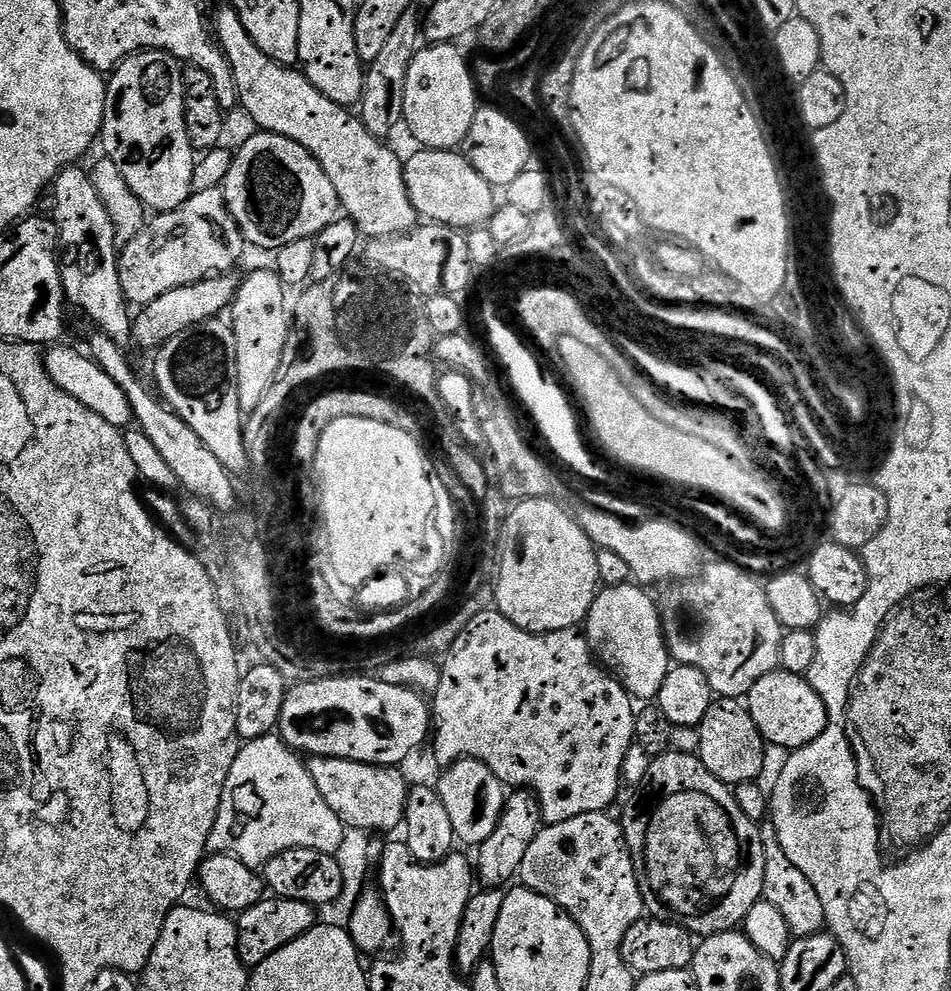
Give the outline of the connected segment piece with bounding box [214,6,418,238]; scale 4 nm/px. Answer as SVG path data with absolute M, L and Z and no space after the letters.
M225 6L217 14L214 40L220 45L220 51L228 59L228 65L232 67L239 107L241 109L244 107L248 111L248 116L257 124L255 126L257 129L290 138L317 159L322 170L333 182L340 199L340 207L346 213L347 219L352 220L365 237L366 235L368 238L403 236L404 233L411 232L417 227L416 208L412 205L412 196L408 193L408 184L404 181L404 165L401 157L396 157L384 145L386 143L381 137L372 136L359 115L351 116L353 113L349 109L330 102L326 94L319 92L306 79L303 71L286 64L276 64L269 56L262 54L254 38L246 34L246 26L242 26L242 18L238 18L238 14L231 6Z

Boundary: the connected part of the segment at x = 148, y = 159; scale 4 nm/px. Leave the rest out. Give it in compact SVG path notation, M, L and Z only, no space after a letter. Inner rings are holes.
M135 52L115 68L107 81L108 108L104 112L102 129L103 155L117 164L122 177L134 186L141 203L160 212L173 212L180 208L194 191L198 153L192 147L190 134L186 130L184 71L181 61L175 60L168 52Z

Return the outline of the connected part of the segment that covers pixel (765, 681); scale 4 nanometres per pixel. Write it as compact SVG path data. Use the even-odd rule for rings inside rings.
M785 670L766 674L748 691L746 704L769 745L795 750L814 742L828 729L828 707L803 675Z

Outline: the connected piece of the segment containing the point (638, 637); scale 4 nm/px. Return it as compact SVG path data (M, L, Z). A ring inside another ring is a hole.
M632 582L597 591L596 600L588 612L586 635L588 645L591 646L593 653L619 677L624 687L628 689L629 696L637 701L655 701L660 695L662 684L668 677L670 657L668 642L664 638L664 621L661 609L659 607L656 609L655 602L643 591L647 592L643 587Z

